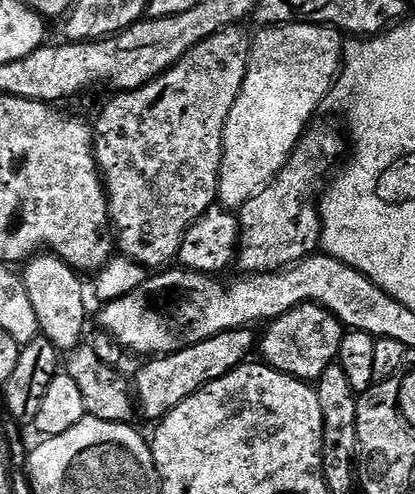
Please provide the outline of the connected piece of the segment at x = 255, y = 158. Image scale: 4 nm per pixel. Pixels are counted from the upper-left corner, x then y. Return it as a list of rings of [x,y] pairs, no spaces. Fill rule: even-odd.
[[[284,23],[259,32],[252,39],[244,85],[224,125],[217,202],[227,209],[241,209],[289,164],[302,132],[315,118],[314,110],[325,104],[342,66],[344,39],[336,27]]]

